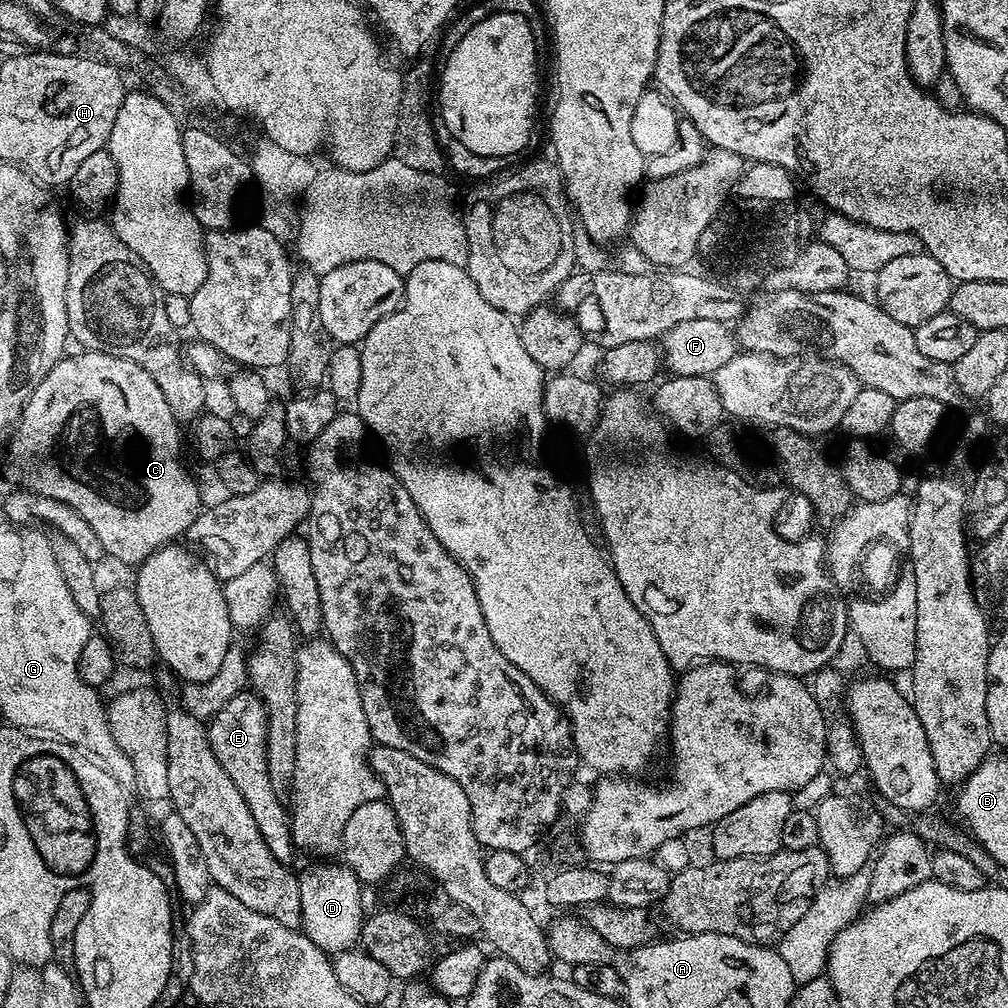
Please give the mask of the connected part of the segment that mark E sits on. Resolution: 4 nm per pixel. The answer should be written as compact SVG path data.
M251 690L234 694L222 710L211 717L208 724L210 746L222 762L222 770L230 774L230 782L238 786L238 794L246 798L246 806L250 806L250 814L254 814L254 823L262 830L262 838L266 838L266 846L270 846L270 854L274 858L291 861L294 845L292 842L292 826L285 801L274 794L274 786L270 786L270 770L266 762L266 726L268 715L260 697Z

